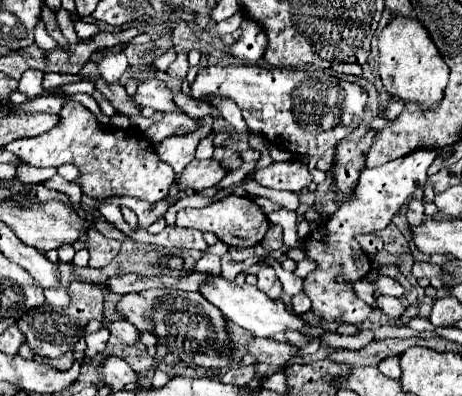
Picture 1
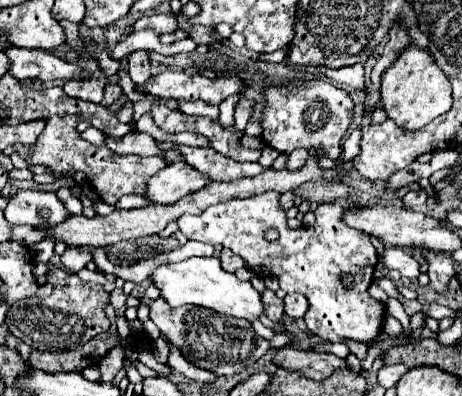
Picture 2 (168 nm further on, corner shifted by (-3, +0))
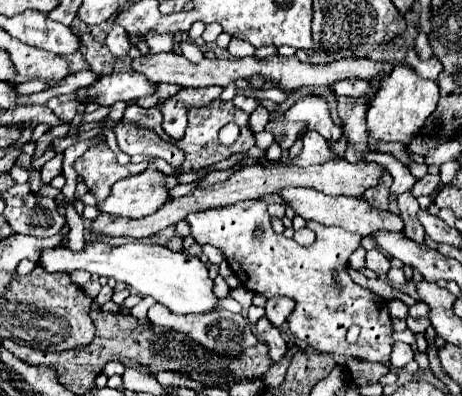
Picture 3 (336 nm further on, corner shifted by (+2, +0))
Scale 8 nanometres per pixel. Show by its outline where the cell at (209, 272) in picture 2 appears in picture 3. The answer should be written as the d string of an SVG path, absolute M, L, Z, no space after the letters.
M102 239L86 241L82 251L72 251L68 245L58 245L44 249L38 261L46 273L56 271L88 271L102 277L114 277L116 281L126 283L140 297L154 297L158 303L166 305L174 313L204 313L212 311L218 305L218 297L212 293L214 281L208 277L206 265L188 253L174 253L162 245L132 241L120 247L112 247Z

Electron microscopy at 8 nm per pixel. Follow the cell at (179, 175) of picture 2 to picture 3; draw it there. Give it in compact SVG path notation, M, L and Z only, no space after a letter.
M150 165L146 171L114 183L110 195L98 201L98 209L118 217L146 217L168 201L164 177L164 173Z

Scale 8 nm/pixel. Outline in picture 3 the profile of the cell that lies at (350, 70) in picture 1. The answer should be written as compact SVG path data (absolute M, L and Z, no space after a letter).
M346 79L346 81L338 81L334 83L334 93L336 95L344 95L344 97L364 97L364 99L372 99L374 97L374 89L370 89L368 81L358 81L358 79Z

